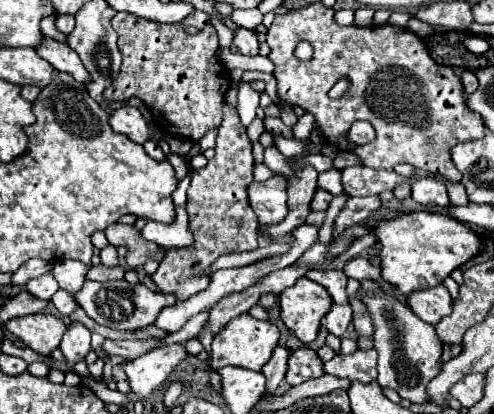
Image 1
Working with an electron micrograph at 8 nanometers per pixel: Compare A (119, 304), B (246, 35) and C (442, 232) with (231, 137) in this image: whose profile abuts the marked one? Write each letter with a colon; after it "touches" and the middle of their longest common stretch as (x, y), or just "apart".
A: touches (170, 294)
B: apart
C: apart

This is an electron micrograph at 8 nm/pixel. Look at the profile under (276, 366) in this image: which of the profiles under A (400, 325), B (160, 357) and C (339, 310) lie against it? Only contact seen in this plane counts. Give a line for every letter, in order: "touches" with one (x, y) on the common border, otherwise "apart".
A: apart
B: apart
C: apart

